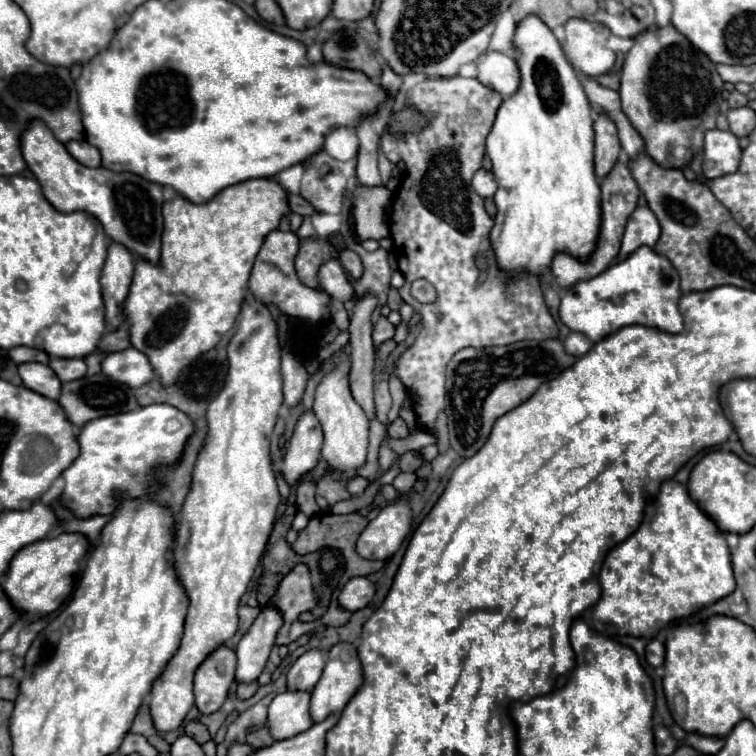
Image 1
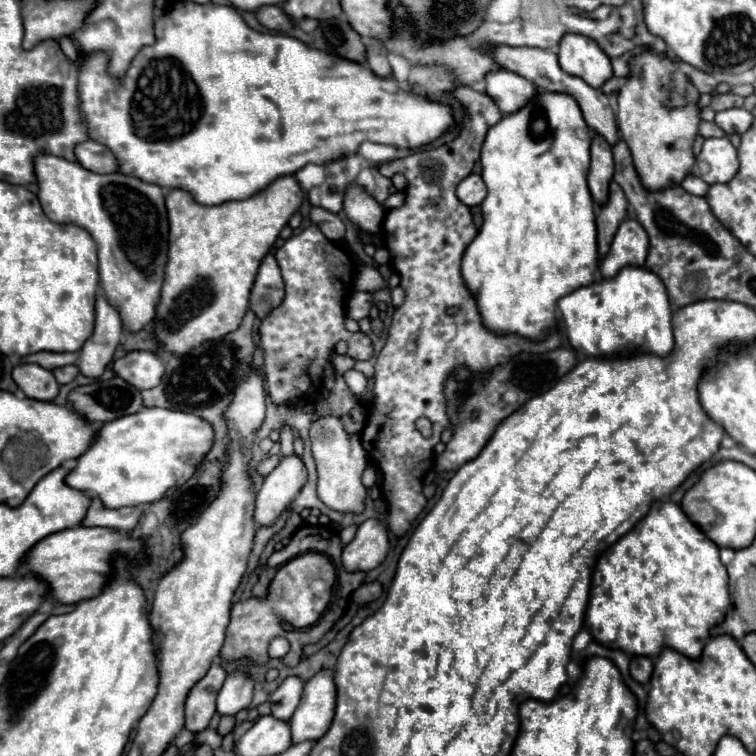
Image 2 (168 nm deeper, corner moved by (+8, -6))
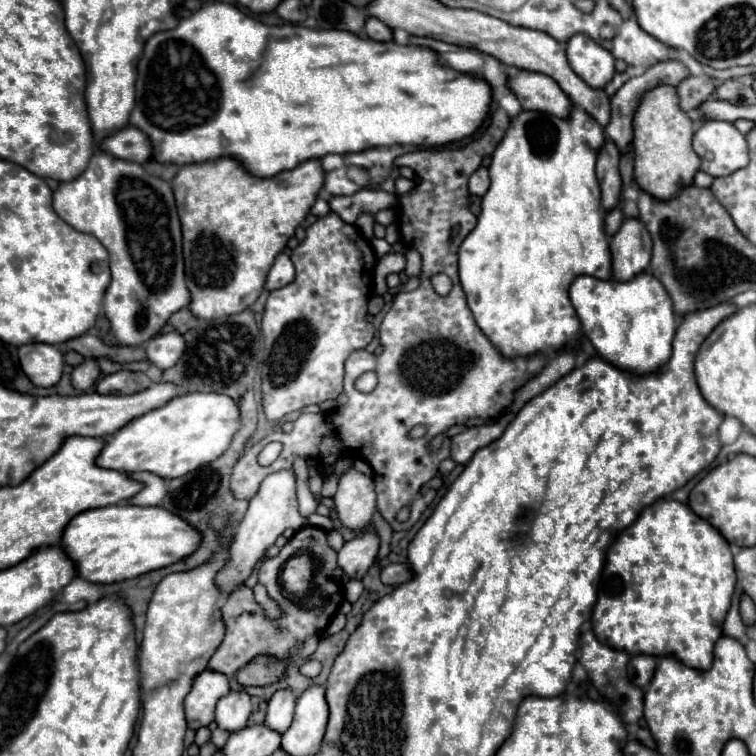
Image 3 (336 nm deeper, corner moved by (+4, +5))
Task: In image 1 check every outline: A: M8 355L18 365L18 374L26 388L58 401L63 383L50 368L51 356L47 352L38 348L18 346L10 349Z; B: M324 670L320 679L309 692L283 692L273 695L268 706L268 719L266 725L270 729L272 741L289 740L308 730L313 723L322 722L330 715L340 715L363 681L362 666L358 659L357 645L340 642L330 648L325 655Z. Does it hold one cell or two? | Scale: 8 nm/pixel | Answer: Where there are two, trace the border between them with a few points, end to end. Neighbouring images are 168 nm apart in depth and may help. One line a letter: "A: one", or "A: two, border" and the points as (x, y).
A: two, border (18, 365), (26, 361), (39, 361), (48, 365)
B: two, border (311, 693), (308, 711), (313, 722)

